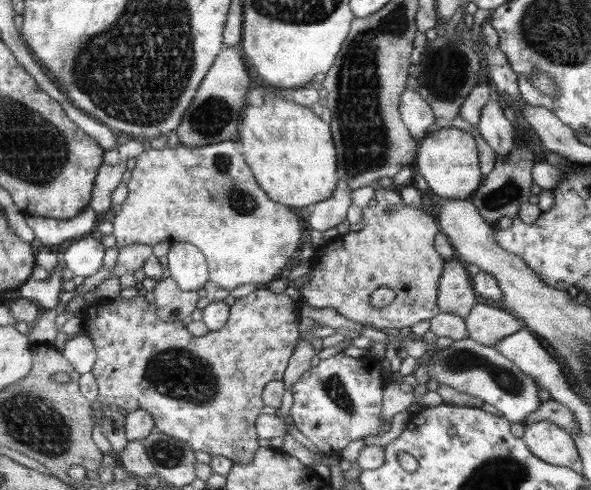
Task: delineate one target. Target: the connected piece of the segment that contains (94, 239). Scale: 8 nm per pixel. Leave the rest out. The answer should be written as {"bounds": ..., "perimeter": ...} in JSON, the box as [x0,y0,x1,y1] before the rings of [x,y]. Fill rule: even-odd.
{"bounds":[63,235,105,278],"perimeter":[[[86,235],[67,247],[63,253],[63,261],[75,276],[86,278],[104,267],[105,250],[100,235]]]}

